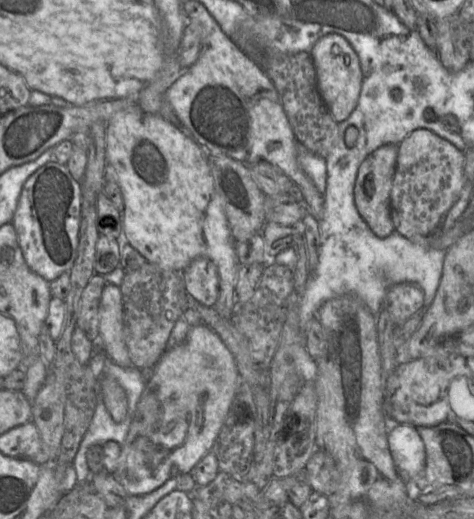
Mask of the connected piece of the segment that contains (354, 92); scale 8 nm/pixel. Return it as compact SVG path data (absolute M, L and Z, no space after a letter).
M331 33L321 37L310 51L317 75L320 96L337 123L346 120L357 106L362 86L358 55L341 35Z

